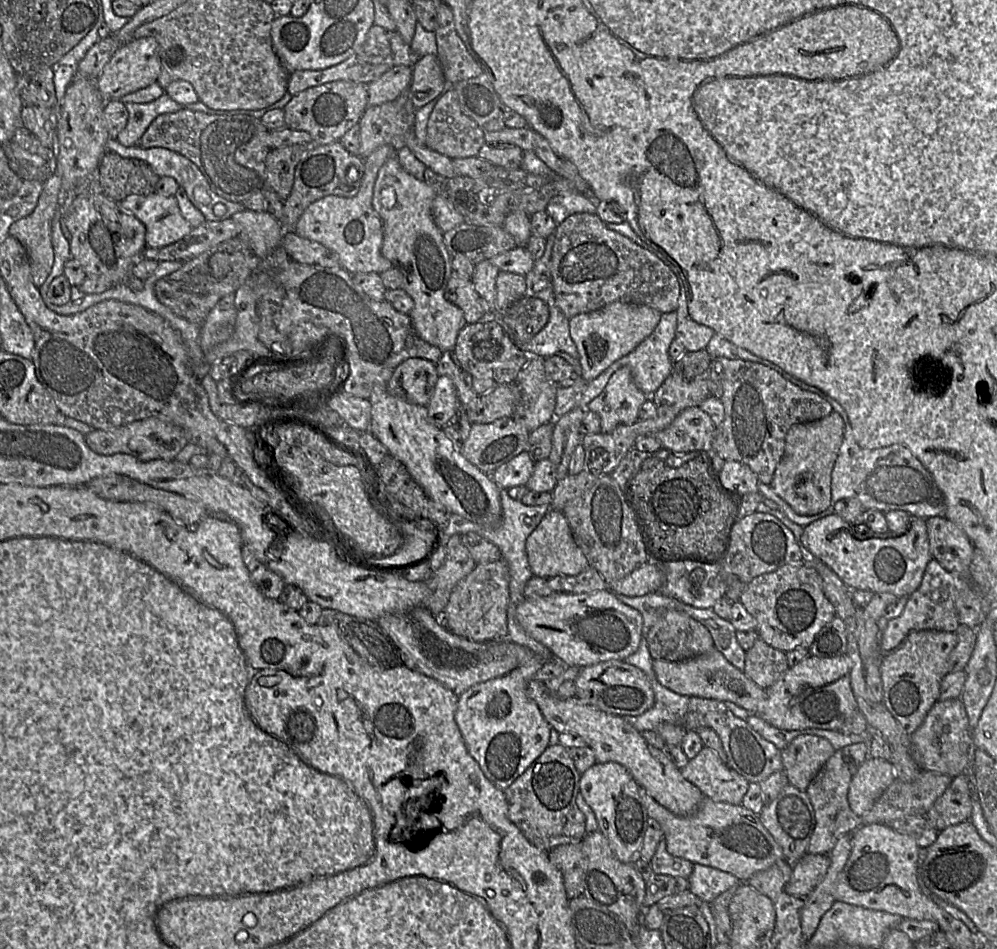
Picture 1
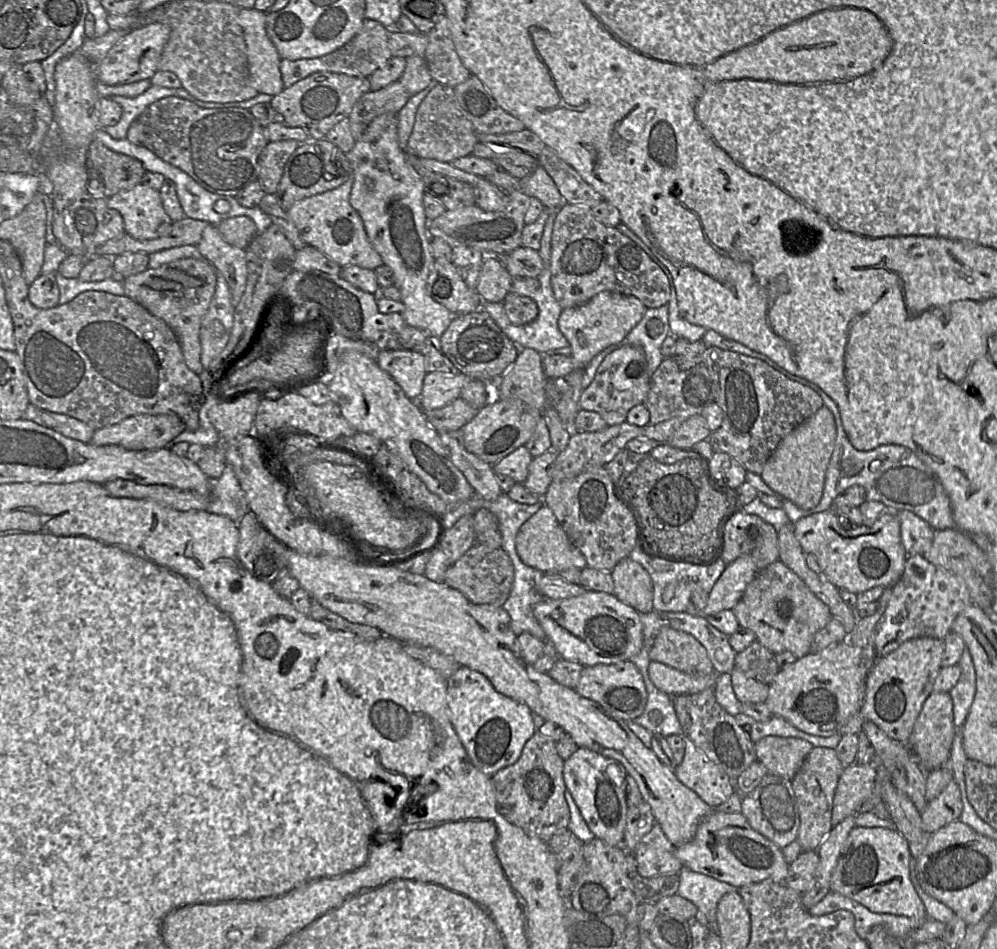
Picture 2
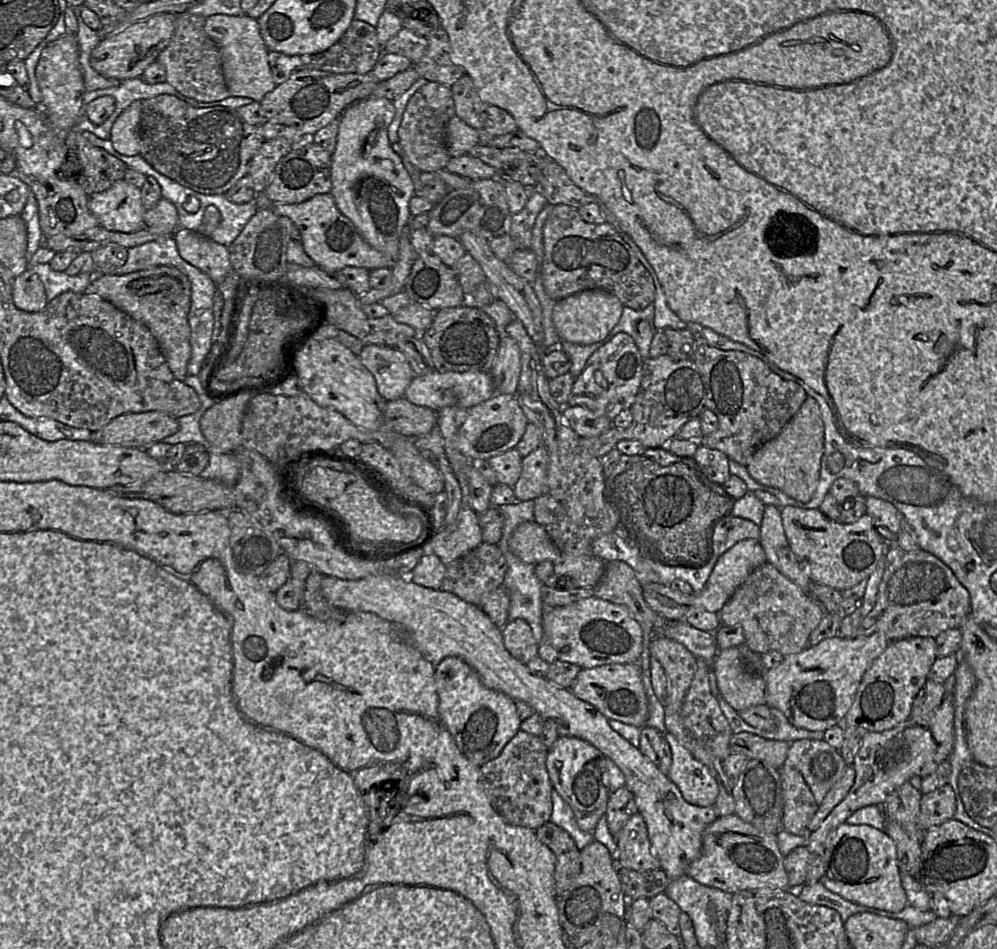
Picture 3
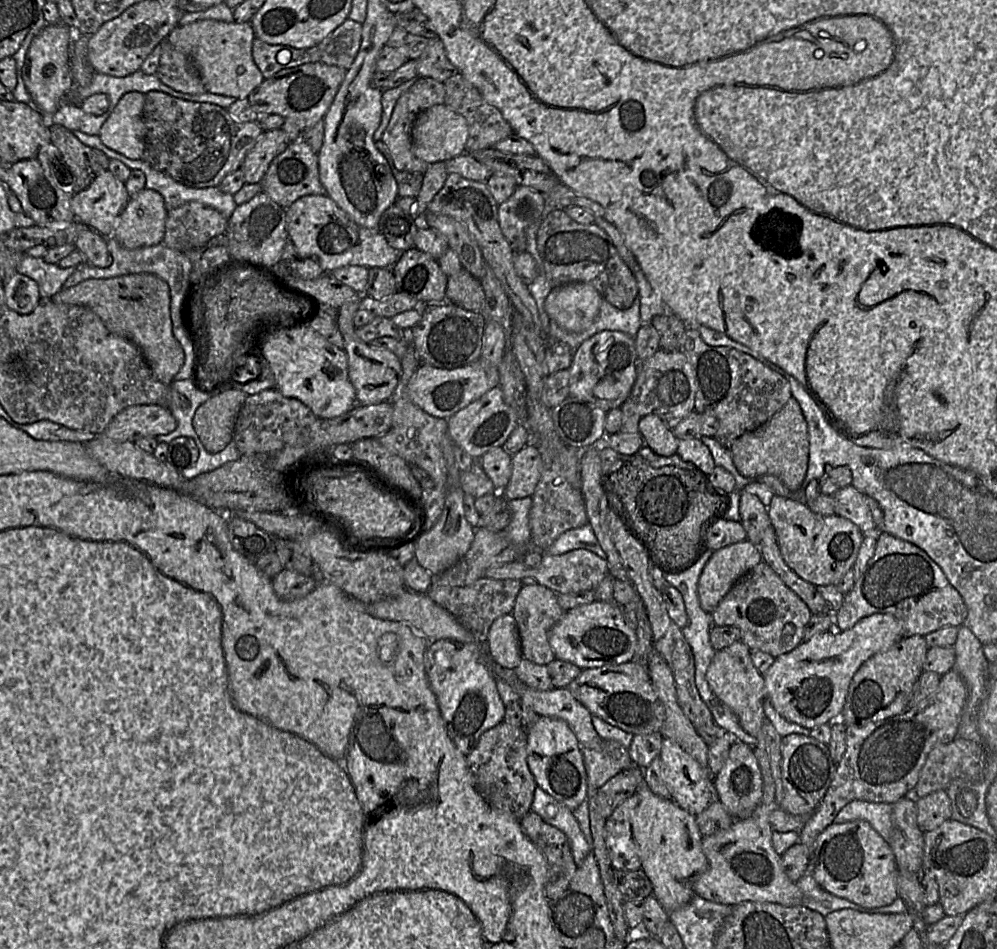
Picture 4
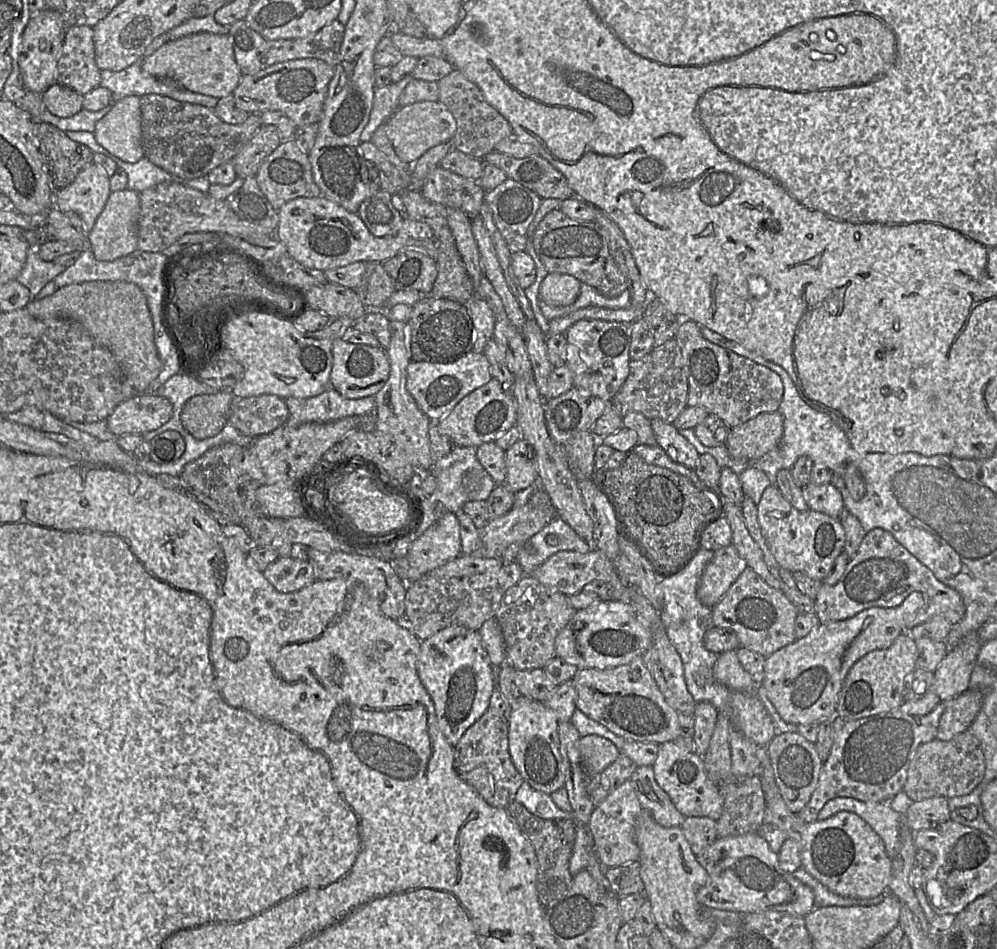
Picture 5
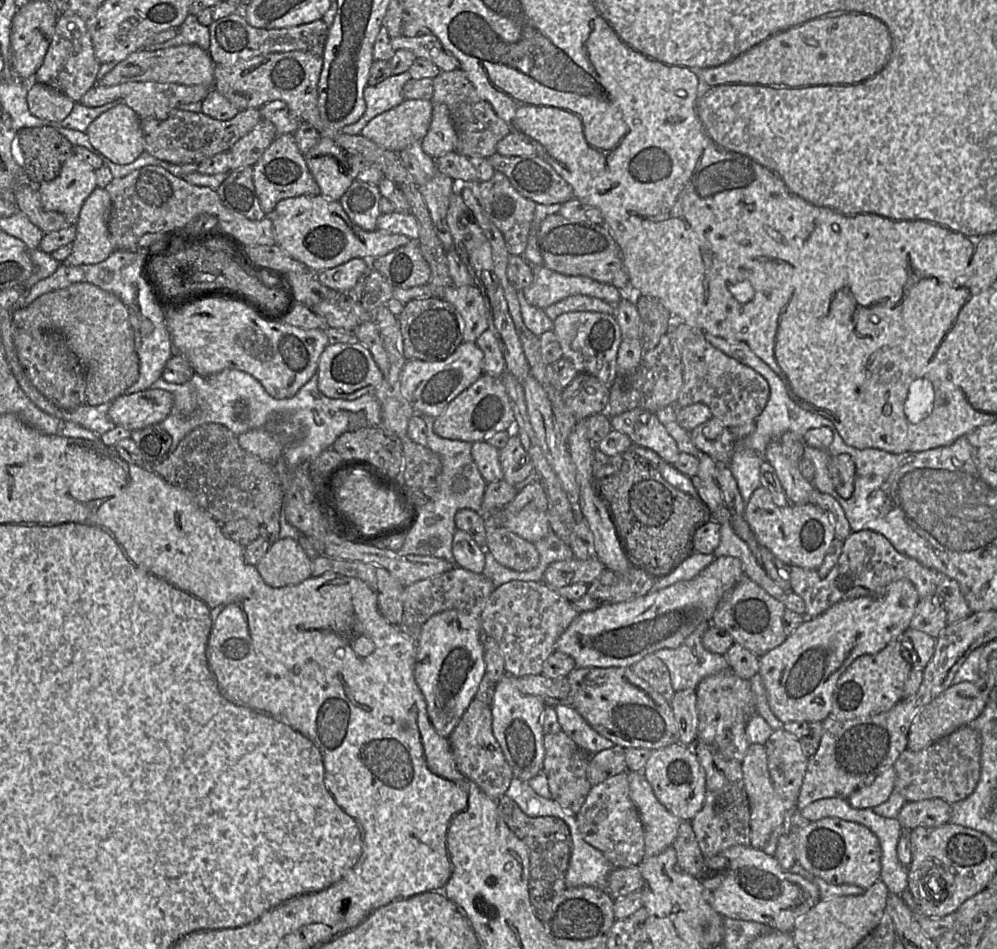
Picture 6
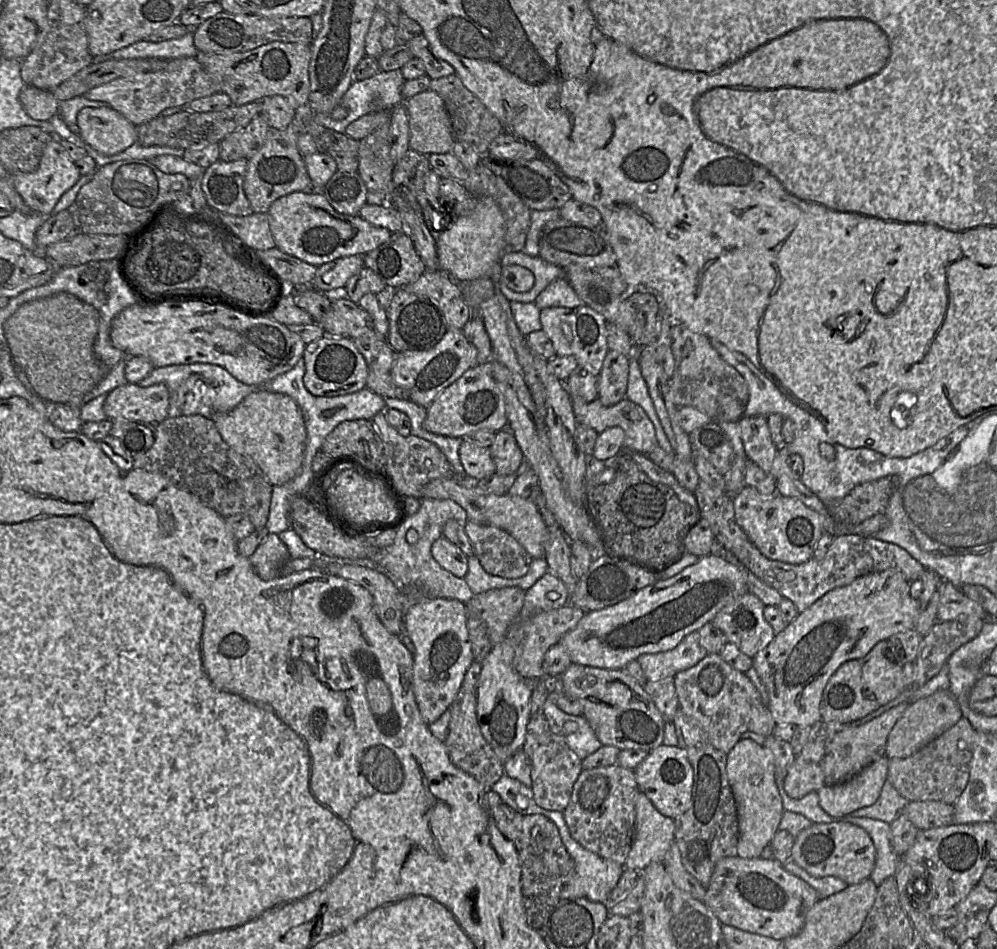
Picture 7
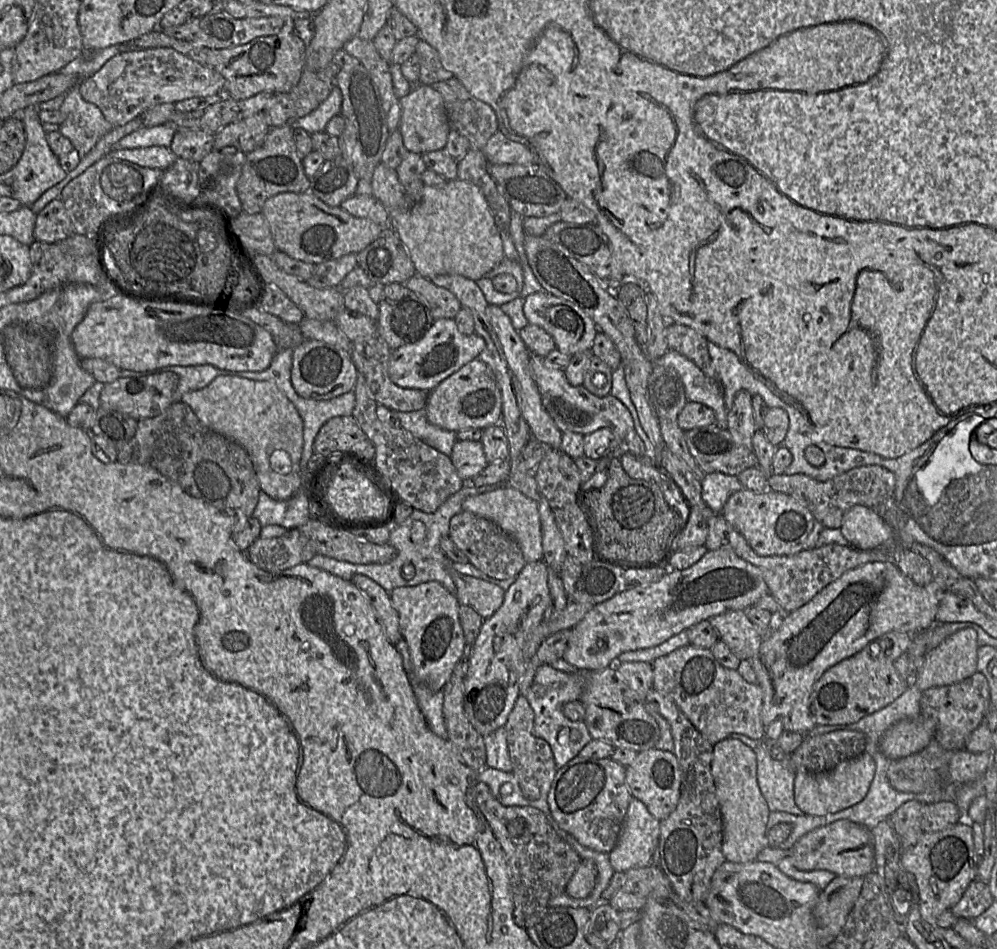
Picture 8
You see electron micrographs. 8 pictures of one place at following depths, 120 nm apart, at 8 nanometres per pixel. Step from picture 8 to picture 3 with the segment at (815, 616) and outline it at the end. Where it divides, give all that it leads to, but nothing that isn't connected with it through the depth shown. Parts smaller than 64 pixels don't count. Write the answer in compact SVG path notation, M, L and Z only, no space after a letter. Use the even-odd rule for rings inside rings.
M880 632L856 638L837 635L824 639L817 645L808 646L797 654L784 656L778 666L763 673L766 705L781 711L798 728L824 732L841 725L864 673L889 643Z

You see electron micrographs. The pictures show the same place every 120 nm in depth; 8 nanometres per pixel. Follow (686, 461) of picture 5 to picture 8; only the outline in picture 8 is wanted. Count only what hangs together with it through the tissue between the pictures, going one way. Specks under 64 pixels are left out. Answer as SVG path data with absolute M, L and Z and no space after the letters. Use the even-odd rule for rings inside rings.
M532 354L530 369L536 382L544 409L562 432L591 434L601 428L610 429L616 437L617 445L624 443L628 434L636 432L634 420L629 409L618 398L608 395L598 397L583 386L571 385L564 371L544 362L544 357Z

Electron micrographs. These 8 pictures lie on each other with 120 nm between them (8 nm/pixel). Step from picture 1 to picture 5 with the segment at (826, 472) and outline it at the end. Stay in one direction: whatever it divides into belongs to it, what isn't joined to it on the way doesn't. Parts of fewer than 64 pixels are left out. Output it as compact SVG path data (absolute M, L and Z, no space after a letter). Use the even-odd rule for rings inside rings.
M778 411L760 413L730 428L726 447L737 460L755 460L773 451L783 436L783 415Z

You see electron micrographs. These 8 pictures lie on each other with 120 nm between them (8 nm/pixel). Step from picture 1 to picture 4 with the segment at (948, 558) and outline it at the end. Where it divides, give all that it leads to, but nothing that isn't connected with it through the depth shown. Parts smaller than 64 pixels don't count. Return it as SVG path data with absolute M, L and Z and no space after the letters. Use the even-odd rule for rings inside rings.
M851 485L840 489L832 496L835 503L835 514L850 520L863 533L880 531L873 520L866 497L869 496L859 492Z

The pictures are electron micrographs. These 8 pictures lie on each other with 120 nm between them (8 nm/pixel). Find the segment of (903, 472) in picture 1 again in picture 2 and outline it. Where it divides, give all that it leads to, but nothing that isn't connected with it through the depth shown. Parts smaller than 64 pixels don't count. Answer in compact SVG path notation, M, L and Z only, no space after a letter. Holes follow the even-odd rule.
M707 329L702 340L706 347L716 346L724 350L734 351L763 360L788 379L799 382L800 384L816 391L821 396L824 405L827 406L827 408L829 408L834 415L837 430L836 442L826 470L823 494L819 504L816 507L808 510L801 509L790 500L772 490L763 481L760 475L749 471L747 471L745 475L746 482L751 484L759 492L759 494L767 494L775 497L782 503L782 509L786 512L791 523L794 523L800 518L813 513L831 510L833 508L833 500L840 493L853 485L858 485L865 490L867 500L881 502L891 511L910 511L926 521L934 530L956 528L952 517L949 497L939 478L932 471L932 469L909 448L902 445L887 444L881 445L870 451L860 451L855 449L844 431L836 402L818 385L806 380L805 378L788 372L781 366L777 365L765 354L751 350L740 342L728 339L712 329Z

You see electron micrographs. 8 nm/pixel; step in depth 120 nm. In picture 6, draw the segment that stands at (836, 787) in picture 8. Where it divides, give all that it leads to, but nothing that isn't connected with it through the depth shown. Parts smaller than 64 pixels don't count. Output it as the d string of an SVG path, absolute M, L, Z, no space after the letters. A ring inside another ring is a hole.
M893 768L885 770L869 786L853 794L847 801L857 809L874 808L884 803L895 789L895 771Z

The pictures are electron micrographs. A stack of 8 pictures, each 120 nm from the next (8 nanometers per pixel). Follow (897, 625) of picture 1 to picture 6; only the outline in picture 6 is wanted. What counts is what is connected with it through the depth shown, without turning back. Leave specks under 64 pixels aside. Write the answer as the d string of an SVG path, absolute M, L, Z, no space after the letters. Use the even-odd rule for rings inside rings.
M871 530L852 532L843 541L841 555L826 577L821 577L817 570L790 567L790 591L804 600L805 617L821 615L841 601L877 595L888 584L901 579L913 583L919 600L938 595L945 609L948 625L959 622L972 613L957 581L899 553L885 536Z

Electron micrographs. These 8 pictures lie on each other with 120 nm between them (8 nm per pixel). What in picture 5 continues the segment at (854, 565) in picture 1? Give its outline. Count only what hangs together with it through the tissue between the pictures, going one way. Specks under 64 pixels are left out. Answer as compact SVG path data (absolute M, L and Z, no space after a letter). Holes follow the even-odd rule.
M771 485L757 504L758 522L770 552L777 563L789 572L800 572L823 581L831 572L835 559L843 552L845 532L838 518L811 509L800 511Z

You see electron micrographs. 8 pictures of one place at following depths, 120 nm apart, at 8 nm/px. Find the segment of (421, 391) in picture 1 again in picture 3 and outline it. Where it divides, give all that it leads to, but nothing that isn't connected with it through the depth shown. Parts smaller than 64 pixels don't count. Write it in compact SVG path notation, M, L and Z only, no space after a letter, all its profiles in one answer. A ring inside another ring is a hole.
M364 345L358 357L374 376L377 390L387 402L404 397L415 376L402 352L395 347Z

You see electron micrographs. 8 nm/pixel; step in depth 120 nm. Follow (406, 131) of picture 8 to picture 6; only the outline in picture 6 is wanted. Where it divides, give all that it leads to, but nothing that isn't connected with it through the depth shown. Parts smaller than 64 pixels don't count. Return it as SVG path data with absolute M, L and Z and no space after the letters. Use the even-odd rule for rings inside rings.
M433 103L430 126L421 141L421 147L433 159L456 151L457 134L445 104Z

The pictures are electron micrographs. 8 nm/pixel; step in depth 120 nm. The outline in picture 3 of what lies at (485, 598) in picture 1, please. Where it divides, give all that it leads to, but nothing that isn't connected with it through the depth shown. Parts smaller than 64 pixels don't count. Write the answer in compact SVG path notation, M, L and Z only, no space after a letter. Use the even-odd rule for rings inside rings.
M480 543L466 554L446 565L440 590L450 592L460 599L479 605L481 597L503 585L507 562L497 545Z

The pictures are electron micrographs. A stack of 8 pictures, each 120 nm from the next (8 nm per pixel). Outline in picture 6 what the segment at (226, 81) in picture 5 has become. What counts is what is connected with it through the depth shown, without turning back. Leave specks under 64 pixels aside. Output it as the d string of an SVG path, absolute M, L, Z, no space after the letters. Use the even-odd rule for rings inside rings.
M180 45L155 51L141 49L117 63L99 80L98 85L113 86L127 82L154 81L214 88L214 68L215 63L209 53L197 45Z

